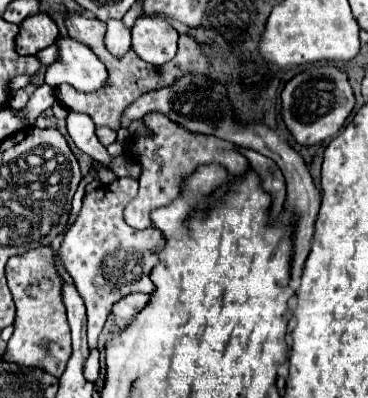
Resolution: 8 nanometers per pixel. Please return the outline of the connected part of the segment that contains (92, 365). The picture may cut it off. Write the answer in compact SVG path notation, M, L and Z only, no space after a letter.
M91 350L87 362L85 362L85 378L89 382L95 382L99 378L99 372L101 372L101 366L99 366L99 352L97 350Z

